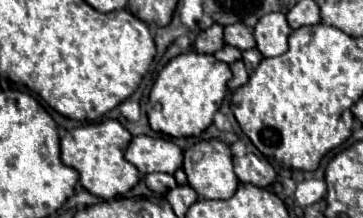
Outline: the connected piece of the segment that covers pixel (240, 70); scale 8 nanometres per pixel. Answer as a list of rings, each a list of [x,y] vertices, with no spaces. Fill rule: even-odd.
[[[242,60],[234,62],[234,64],[230,66],[230,70],[232,70],[232,74],[234,74],[234,78],[228,82],[228,88],[230,88],[230,90],[236,90],[238,86],[242,86],[242,84],[248,82],[248,72],[246,72],[246,66],[244,66]]]

